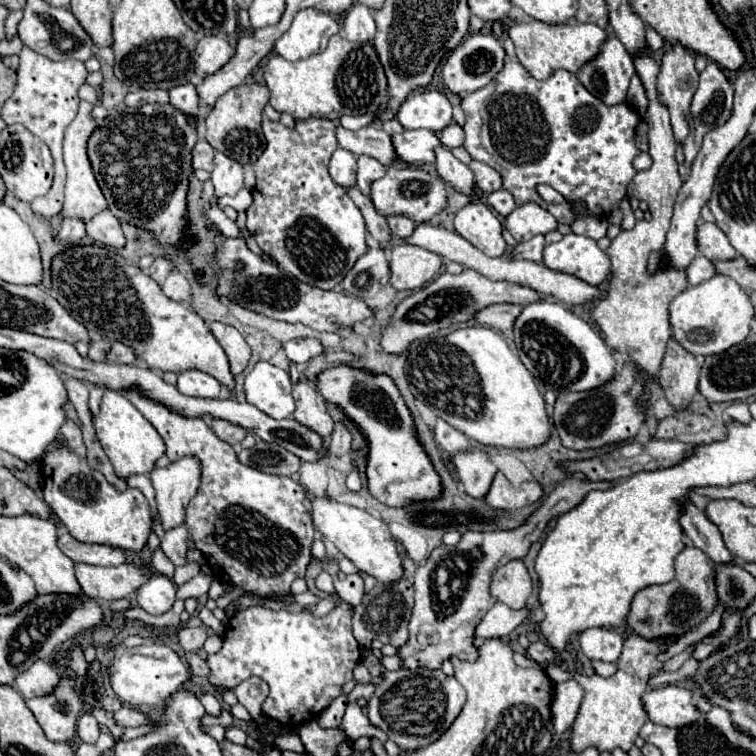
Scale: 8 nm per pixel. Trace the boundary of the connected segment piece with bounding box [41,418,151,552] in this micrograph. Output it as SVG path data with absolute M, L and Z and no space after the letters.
M67 418L61 426L61 436L67 440L67 446L49 448L43 456L41 468L43 468L43 498L51 506L51 510L57 514L57 518L67 526L71 536L79 542L87 544L105 544L115 546L125 552L141 552L147 544L149 532L151 532L151 514L149 514L149 502L137 488L127 488L125 492L117 492L101 472L91 470L85 460L85 444L81 438L81 428Z

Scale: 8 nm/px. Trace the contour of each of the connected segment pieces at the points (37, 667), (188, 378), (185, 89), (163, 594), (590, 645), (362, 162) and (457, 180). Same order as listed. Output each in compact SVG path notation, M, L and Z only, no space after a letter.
M37 660L19 680L15 682L15 688L23 694L23 698L35 698L35 696L47 696L55 692L55 688L61 684L59 672L45 660Z
M187 370L179 374L179 382L177 382L177 390L183 392L185 396L199 396L199 398L217 398L221 384L201 372L201 370Z
M193 84L185 86L175 86L169 90L171 104L179 110L183 110L189 116L199 116L199 94Z
M155 574L137 590L137 604L149 614L165 614L175 602L175 584L171 578Z
M589 628L579 634L581 650L589 660L617 662L623 648L623 636L609 628Z
M359 156L357 166L359 166L359 168L357 168L357 186L359 186L359 190L361 190L365 196L369 196L371 184L373 184L375 180L383 178L385 172L387 172L387 168L385 168L379 160L375 160L375 158L371 158L371 156Z
M439 146L435 150L435 168L437 168L437 174L447 182L451 184L457 192L465 194L465 196L471 196L473 194L473 188L475 188L475 176L471 172L469 166L465 166L463 162L459 162L451 150L447 150L445 146Z

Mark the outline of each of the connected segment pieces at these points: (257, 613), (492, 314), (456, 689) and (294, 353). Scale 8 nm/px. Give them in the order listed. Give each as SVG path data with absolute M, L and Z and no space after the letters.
M339 602L327 616L315 618L309 610L291 614L285 610L267 610L261 606L249 606L247 610L237 612L225 630L223 648L217 654L207 656L209 682L213 686L235 688L249 676L263 678L271 692L263 702L263 714L273 718L281 728L297 728L307 720L317 718L339 694L343 694L345 680L353 678L353 666L361 660L359 642L351 632L351 612L353 606Z
M493 304L491 308L483 308L479 316L475 316L477 322L487 324L491 328L497 328L501 332L513 330L515 320L519 318L523 306L513 306L513 304Z
M397 670L385 672L383 682L369 700L369 720L383 730L401 750L413 752L435 742L465 706L465 688L441 670Z
M307 336L307 338L295 338L295 340L289 340L283 344L283 350L285 354L289 356L291 362L299 364L299 362L309 362L311 358L323 354L323 344L319 338L315 336Z

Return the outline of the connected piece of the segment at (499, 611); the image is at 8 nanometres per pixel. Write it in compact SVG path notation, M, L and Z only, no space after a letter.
M497 602L481 620L481 624L475 628L475 636L479 638L497 638L497 636L509 636L523 620L527 620L527 608L515 612L507 608L505 604Z

